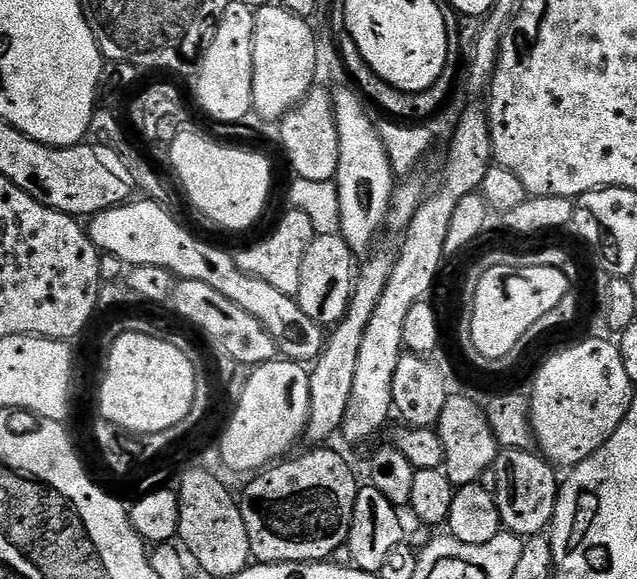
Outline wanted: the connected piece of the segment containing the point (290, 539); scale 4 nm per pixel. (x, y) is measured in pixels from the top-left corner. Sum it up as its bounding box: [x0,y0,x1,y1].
[240,447,360,563]

